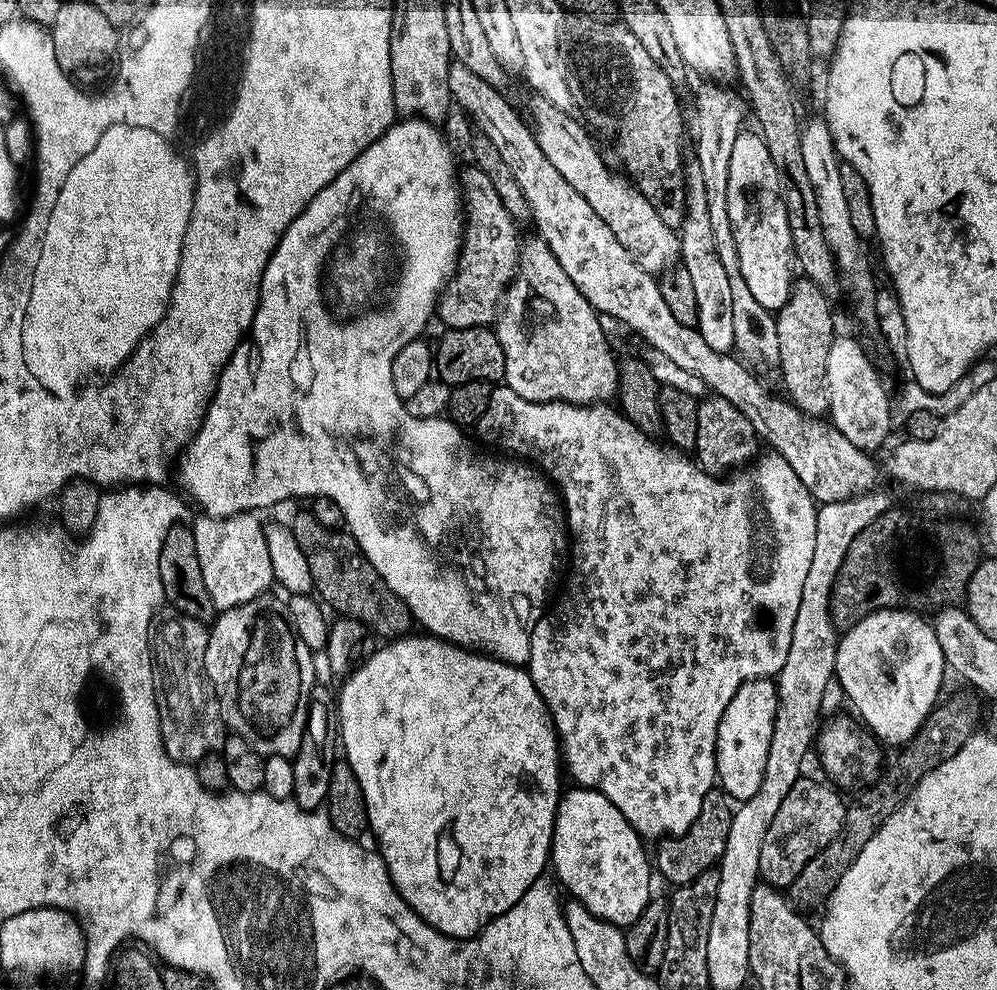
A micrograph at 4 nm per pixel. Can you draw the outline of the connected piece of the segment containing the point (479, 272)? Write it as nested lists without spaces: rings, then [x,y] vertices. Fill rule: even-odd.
[[[468,166],[465,172],[463,169],[462,204],[466,209],[466,231],[462,236],[458,267],[440,293],[435,311],[448,330],[495,325],[504,293],[517,275],[520,262],[522,240],[516,237],[518,225],[506,214],[506,206],[502,206],[502,198],[498,198],[490,177],[475,166]]]

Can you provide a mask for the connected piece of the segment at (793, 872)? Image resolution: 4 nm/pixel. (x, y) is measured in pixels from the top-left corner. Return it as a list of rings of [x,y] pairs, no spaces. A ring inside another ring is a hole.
[[[802,778],[794,782],[778,814],[774,814],[770,830],[766,830],[766,842],[762,842],[760,847],[760,880],[769,888],[787,890],[794,878],[802,874],[802,866],[830,846],[838,830],[842,830],[846,818],[846,800],[839,796],[841,793],[831,783],[820,780]]]

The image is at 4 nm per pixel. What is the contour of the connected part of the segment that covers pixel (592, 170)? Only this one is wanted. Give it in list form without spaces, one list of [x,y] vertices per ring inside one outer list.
[[[543,98],[537,99],[530,120],[542,153],[574,190],[578,190],[579,194],[590,202],[598,217],[610,226],[611,233],[618,238],[623,249],[642,270],[653,274],[669,271],[680,260],[680,237],[677,229],[666,226],[666,222],[658,218],[654,206],[646,202],[646,198],[637,190],[635,184],[625,177],[624,181],[608,169],[607,162],[600,157],[595,142],[591,140],[593,137],[583,125],[572,121],[568,114],[565,109],[556,108]]]

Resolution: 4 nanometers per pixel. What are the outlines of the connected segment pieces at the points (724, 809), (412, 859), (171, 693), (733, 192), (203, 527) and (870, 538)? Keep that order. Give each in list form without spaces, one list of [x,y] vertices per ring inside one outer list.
[[[714,786],[702,798],[702,810],[698,810],[698,818],[694,818],[694,826],[680,836],[670,836],[659,841],[656,856],[654,852],[654,868],[672,883],[672,886],[689,884],[698,878],[698,874],[713,871],[719,865],[722,854],[726,850],[726,838],[730,838],[730,822],[734,811],[733,801],[727,792]]]
[[[405,634],[399,638],[393,639],[385,646],[377,647],[372,653],[371,658],[363,660],[353,672],[343,681],[344,684],[340,688],[340,696],[338,692],[338,706],[340,702],[340,740],[344,743],[343,759],[348,761],[349,766],[354,770],[354,774],[358,778],[358,782],[362,786],[362,794],[366,802],[366,810],[368,811],[368,827],[371,835],[376,835],[378,851],[380,856],[386,862],[390,878],[396,887],[396,893],[403,898],[411,908],[422,917],[434,930],[438,930],[442,934],[452,936],[455,940],[468,940],[472,936],[476,936],[485,928],[494,918],[498,918],[506,910],[510,910],[510,906],[514,906],[514,902],[518,902],[518,898],[522,898],[522,894],[526,894],[526,890],[536,880],[541,879],[545,875],[546,869],[550,864],[552,854],[552,835],[554,834],[554,822],[556,821],[556,811],[560,805],[562,795],[562,787],[560,788],[560,772],[562,776],[562,745],[556,735],[556,728],[552,724],[552,715],[548,713],[546,702],[542,698],[542,694],[538,694],[538,690],[532,681],[532,675],[529,674],[527,667],[518,664],[507,664],[504,660],[498,660],[495,656],[489,656],[483,652],[478,652],[470,648],[462,648],[459,644],[451,644],[449,640],[442,640],[439,636],[431,634],[419,634],[420,636],[412,636],[413,634]]]
[[[161,606],[152,615],[150,655],[160,733],[166,754],[177,764],[192,766],[204,756],[219,753],[226,739],[216,692],[204,672],[208,634],[205,621],[190,618],[177,608]]]
[[[741,130],[738,138],[734,138],[734,154],[730,154],[730,190],[728,191],[730,222],[734,230],[734,242],[738,246],[738,262],[742,266],[742,278],[746,278],[746,286],[750,286],[750,294],[754,294],[754,298],[758,298],[758,302],[762,302],[764,308],[779,310],[787,302],[794,283],[790,222],[786,222],[786,206],[778,190],[778,173],[774,170],[774,162],[770,162],[770,150],[766,150],[766,142],[760,137],[759,131],[748,131]]]
[[[239,512],[233,516],[197,515],[196,524],[191,525],[194,546],[198,550],[198,566],[202,566],[202,582],[210,590],[210,598],[218,610],[242,606],[254,598],[265,595],[273,587],[270,550],[266,548],[265,521],[259,520],[256,512]]]
[[[883,512],[850,542],[850,550],[846,550],[846,558],[832,588],[832,622],[837,629],[844,630],[880,608],[905,607],[924,614],[927,608],[939,610],[959,605],[965,599],[968,583],[981,559],[979,534],[960,520],[940,520],[935,524],[912,512]]]

